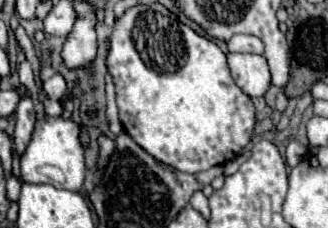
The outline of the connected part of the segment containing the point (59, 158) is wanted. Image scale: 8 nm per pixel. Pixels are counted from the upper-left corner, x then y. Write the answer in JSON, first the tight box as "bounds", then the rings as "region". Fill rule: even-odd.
{"bounds":[21,115,85,191],"region":[[[45,115],[35,123],[35,131],[31,143],[21,157],[21,179],[27,183],[47,183],[47,175],[41,175],[43,167],[55,167],[63,171],[65,183],[63,187],[69,191],[79,191],[83,187],[85,177],[85,159],[83,159],[83,145],[79,141],[79,125],[67,119],[49,117]]]}

